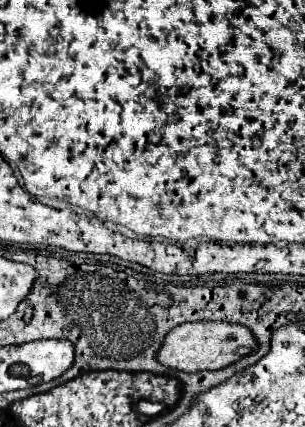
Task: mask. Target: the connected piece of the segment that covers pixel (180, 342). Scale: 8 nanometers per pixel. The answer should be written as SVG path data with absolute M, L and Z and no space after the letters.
M195 321L177 325L169 331L157 349L157 361L169 369L177 371L207 371L207 369L223 369L241 357L249 355L257 347L255 337L243 325L223 323L223 321Z

